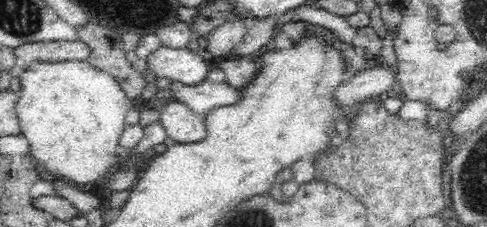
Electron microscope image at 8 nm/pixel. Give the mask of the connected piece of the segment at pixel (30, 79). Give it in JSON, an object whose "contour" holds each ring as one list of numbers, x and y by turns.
{"contour":[[85,61,42,62,25,67,19,76,21,90,16,105,21,134,28,140,29,155,53,175,77,187,100,184,116,162,119,141,127,126,126,114,132,108,130,98,108,73,96,70]]}

